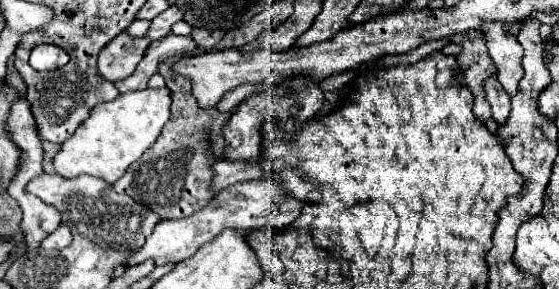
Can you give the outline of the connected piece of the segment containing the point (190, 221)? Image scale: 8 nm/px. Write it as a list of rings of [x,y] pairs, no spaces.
[[[260,178],[260,180],[248,180],[248,182],[236,182],[228,188],[224,188],[206,208],[200,212],[184,218],[184,220],[164,220],[160,222],[152,236],[146,238],[146,244],[134,252],[128,258],[128,266],[140,264],[148,258],[156,262],[156,266],[162,264],[178,264],[186,258],[190,258],[200,246],[212,242],[222,230],[226,228],[260,228],[260,226],[276,226],[286,228],[292,224],[300,212],[302,212],[304,200],[296,200],[286,192],[280,192],[276,180]]]

